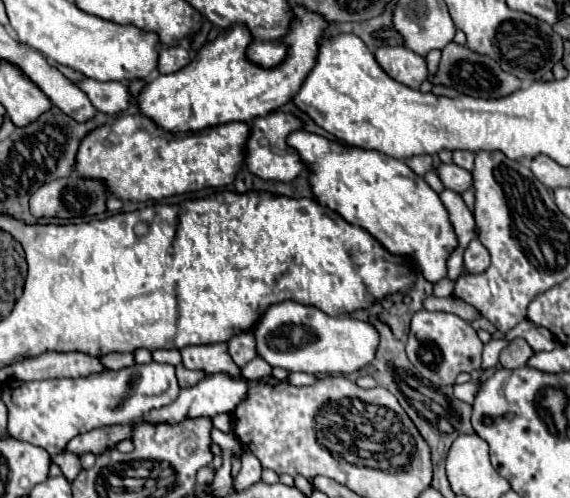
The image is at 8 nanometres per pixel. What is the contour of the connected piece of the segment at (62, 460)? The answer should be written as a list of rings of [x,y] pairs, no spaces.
[[[62,451],[54,457],[54,463],[62,469],[62,475],[68,477],[68,481],[74,481],[76,475],[82,471],[82,465],[80,465],[80,457],[74,455],[74,453],[68,453],[68,451]]]

